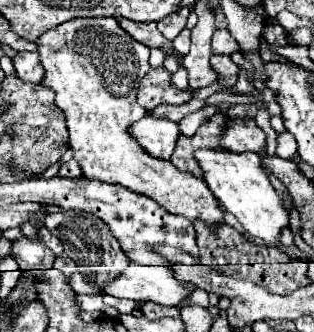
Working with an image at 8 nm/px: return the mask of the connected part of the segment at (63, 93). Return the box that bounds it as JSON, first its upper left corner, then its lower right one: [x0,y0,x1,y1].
[35,18,223,230]

